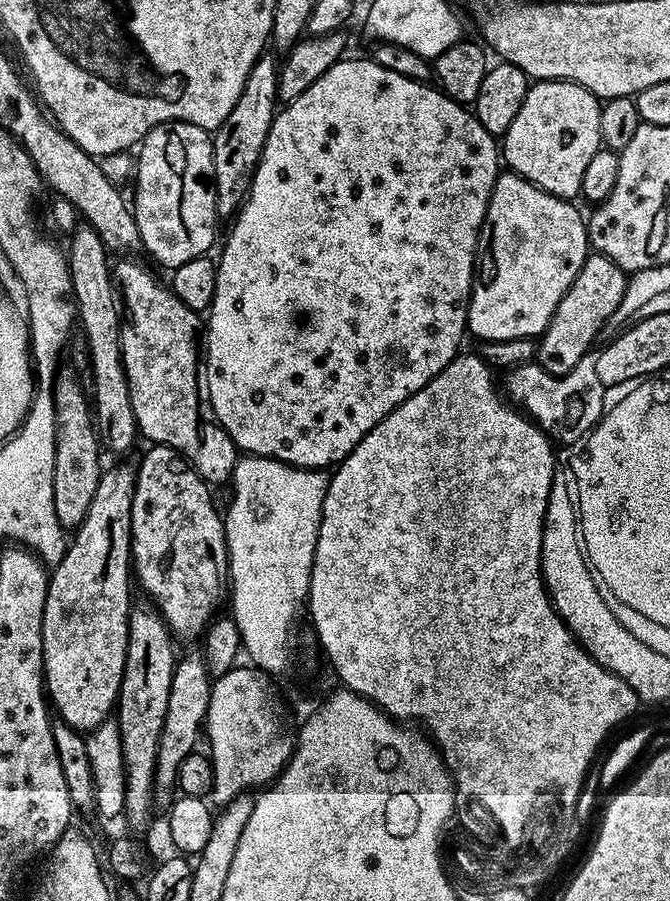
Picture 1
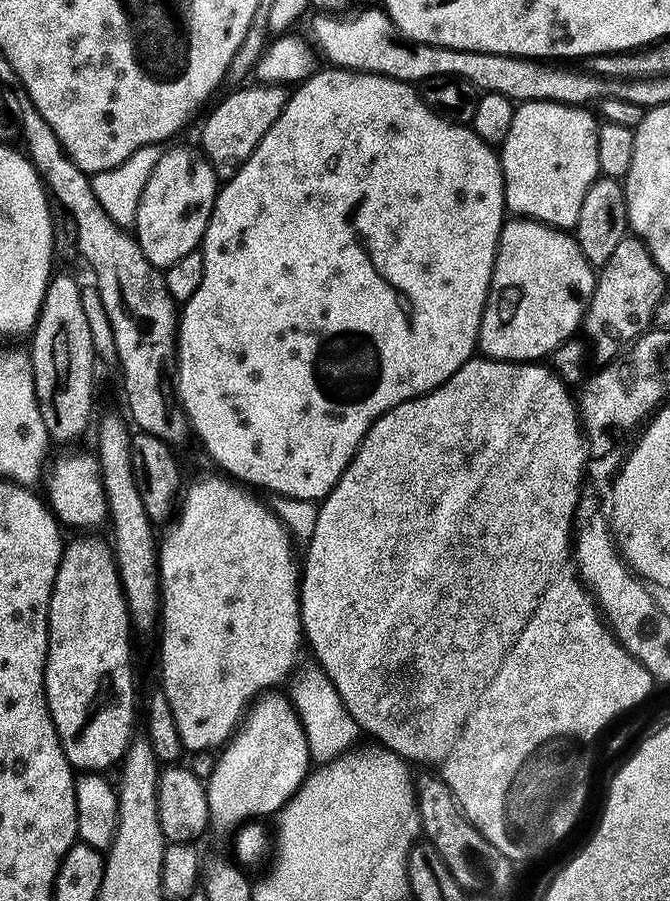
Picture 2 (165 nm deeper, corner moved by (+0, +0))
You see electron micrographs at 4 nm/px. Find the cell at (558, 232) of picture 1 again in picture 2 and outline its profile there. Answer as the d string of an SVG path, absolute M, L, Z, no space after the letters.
M523 218L505 219L504 225L500 227L500 237L496 243L496 257L492 267L492 277L488 287L488 297L484 303L484 313L480 323L480 339L478 348L489 360L511 360L513 362L540 362L551 357L552 351L562 342L573 339L581 331L584 322L584 312L596 289L598 272L594 265L588 261L586 254L582 254L582 246L578 246L575 235L571 231L562 228L552 228L549 224L543 224L537 220L526 220Z

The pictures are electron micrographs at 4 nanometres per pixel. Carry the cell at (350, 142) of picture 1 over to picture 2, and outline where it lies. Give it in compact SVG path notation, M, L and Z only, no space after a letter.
M328 66L325 69L325 72L324 69L318 70L289 95L288 105L282 110L278 122L274 122L274 126L270 126L270 130L266 130L262 142L258 142L258 146L252 151L248 161L234 175L227 177L225 184L228 185L225 188L223 185L217 191L216 205L212 207L210 222L206 226L202 241L204 253L202 282L198 286L198 290L194 290L194 298L183 301L182 311L178 316L174 357L174 392L178 397L179 407L188 420L191 435L200 439L200 444L208 451L209 458L221 468L217 469L241 485L251 486L253 489L265 488L266 491L272 492L271 494L276 496L289 496L313 502L319 502L330 494L330 490L336 485L338 478L342 478L346 466L354 458L362 438L368 433L370 426L378 417L402 402L417 400L430 390L442 386L442 382L446 382L452 377L454 370L458 370L465 362L473 359L480 339L480 323L484 313L484 303L488 297L488 287L496 257L496 243L500 237L500 227L504 225L506 219L504 175L497 149L482 138L478 138L478 134L471 126L455 124L453 120L442 118L437 112L430 110L430 106L426 106L426 102L422 102L419 91L404 80L386 78L369 72L350 72L346 68L335 66Z

